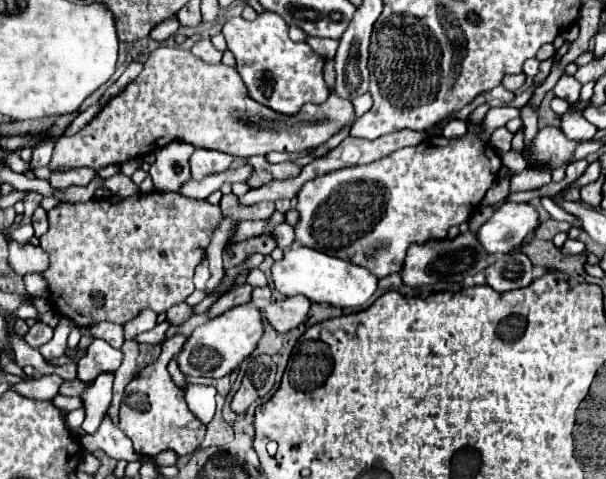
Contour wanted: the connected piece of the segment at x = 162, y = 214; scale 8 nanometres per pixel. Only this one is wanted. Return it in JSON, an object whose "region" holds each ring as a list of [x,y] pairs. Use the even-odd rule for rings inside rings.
{"region":[[[153,191],[153,193],[147,193],[147,195],[133,195],[133,197],[111,195],[107,199],[91,199],[87,203],[59,203],[51,211],[47,211],[47,215],[49,215],[49,231],[39,241],[41,241],[41,247],[49,253],[49,259],[51,259],[49,269],[43,273],[43,277],[49,281],[49,289],[51,289],[49,301],[57,305],[57,311],[63,317],[75,321],[79,327],[89,327],[89,325],[99,323],[99,321],[125,325],[127,321],[137,317],[143,309],[153,309],[159,315],[159,313],[165,313],[169,307],[173,307],[177,303],[183,303],[195,291],[195,285],[193,285],[195,265],[199,265],[199,261],[205,257],[205,249],[207,249],[207,245],[213,237],[213,231],[223,221],[219,205],[211,205],[209,201],[189,199],[189,197],[183,197],[181,193],[159,193],[159,191]]]}

